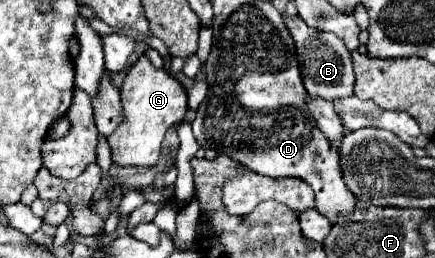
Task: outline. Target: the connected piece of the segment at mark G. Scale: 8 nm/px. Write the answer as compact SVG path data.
M141 55L141 59L137 59L137 63L129 69L125 87L121 87L121 103L125 107L125 119L121 127L107 137L113 151L113 161L117 165L153 167L159 159L165 131L171 125L181 123L185 117L187 91L173 75L169 75L165 69L153 67L153 63Z

